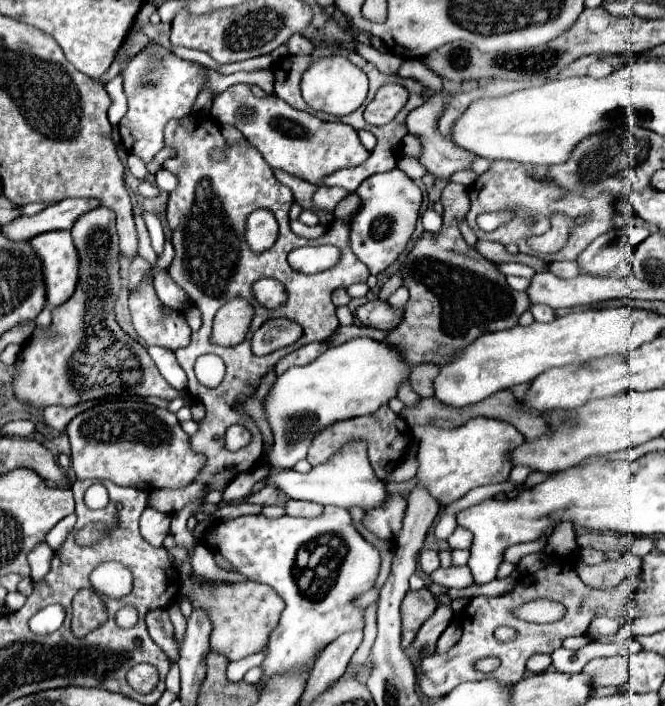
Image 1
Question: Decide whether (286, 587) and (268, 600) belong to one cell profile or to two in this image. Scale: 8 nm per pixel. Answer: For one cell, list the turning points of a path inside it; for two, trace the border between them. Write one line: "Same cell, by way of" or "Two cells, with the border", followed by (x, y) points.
Two cells, with the border (248, 580), (271, 586), (285, 602), (285, 608), (279, 624), (270, 634), (267, 647)

